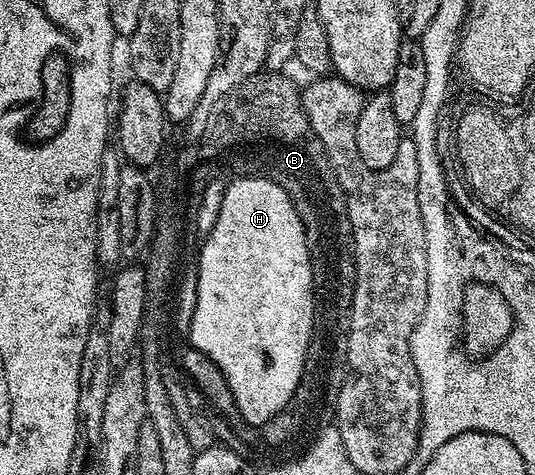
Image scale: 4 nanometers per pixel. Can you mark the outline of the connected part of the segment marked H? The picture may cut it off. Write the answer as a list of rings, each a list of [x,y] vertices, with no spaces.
[[[256,174],[240,176],[229,183],[224,196],[219,200],[218,218],[213,229],[203,237],[204,245],[200,248],[200,264],[196,268],[198,278],[198,302],[194,306],[192,325],[186,333],[187,339],[192,339],[191,347],[208,356],[218,366],[218,370],[226,378],[230,386],[230,394],[234,394],[234,402],[240,411],[240,419],[244,424],[248,422],[263,422],[267,416],[287,400],[290,386],[295,385],[301,361],[304,357],[304,344],[308,343],[308,320],[312,320],[312,304],[308,304],[308,256],[304,256],[304,235],[300,233],[300,224],[296,224],[294,202],[290,202],[284,192],[274,190],[272,184],[263,184],[263,180]]]

